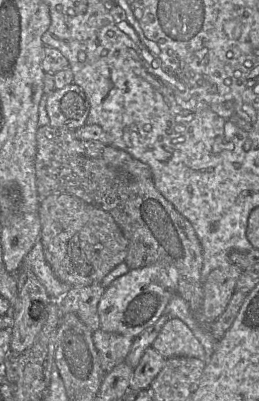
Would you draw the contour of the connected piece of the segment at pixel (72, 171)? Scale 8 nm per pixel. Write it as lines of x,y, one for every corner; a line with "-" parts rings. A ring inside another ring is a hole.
49,124
37,128
36,144
35,177
40,198
67,193
111,214
129,242
129,251
125,259
129,268
137,269
153,264
173,265
178,271
177,293
188,303
198,320
209,328
211,324
202,318
204,283
201,280
203,266
201,243
191,222
156,188
150,167
122,149
98,141
79,139
75,136
74,130
53,127

